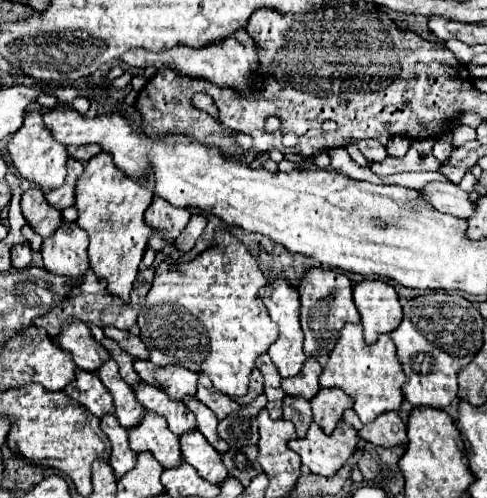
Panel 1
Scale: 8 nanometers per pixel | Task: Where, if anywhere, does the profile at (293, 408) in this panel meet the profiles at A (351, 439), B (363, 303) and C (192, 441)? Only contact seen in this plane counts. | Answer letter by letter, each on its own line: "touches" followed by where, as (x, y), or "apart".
A: touches (306, 431)
B: apart
C: apart

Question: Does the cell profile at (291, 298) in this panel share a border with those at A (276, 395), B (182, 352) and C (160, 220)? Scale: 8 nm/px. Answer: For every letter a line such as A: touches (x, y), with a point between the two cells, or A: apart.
A: touches (274, 364)
B: touches (268, 315)
C: apart

